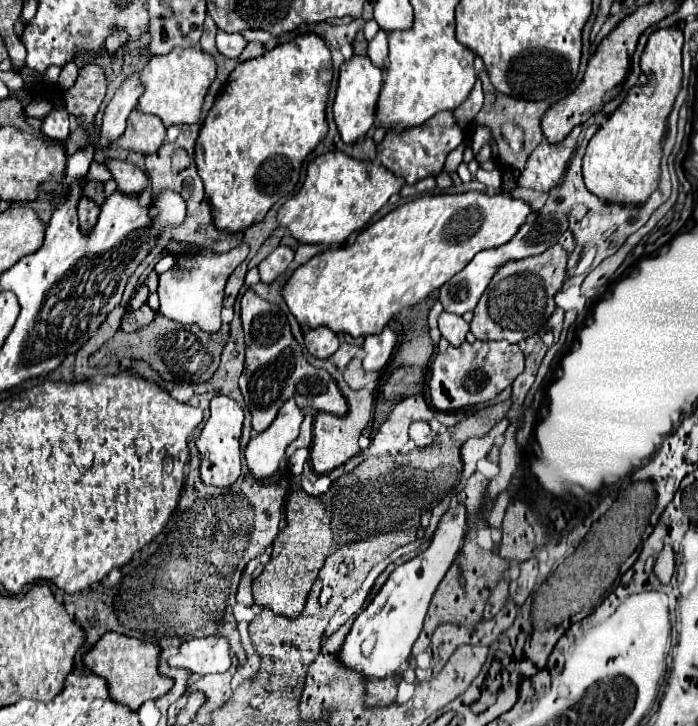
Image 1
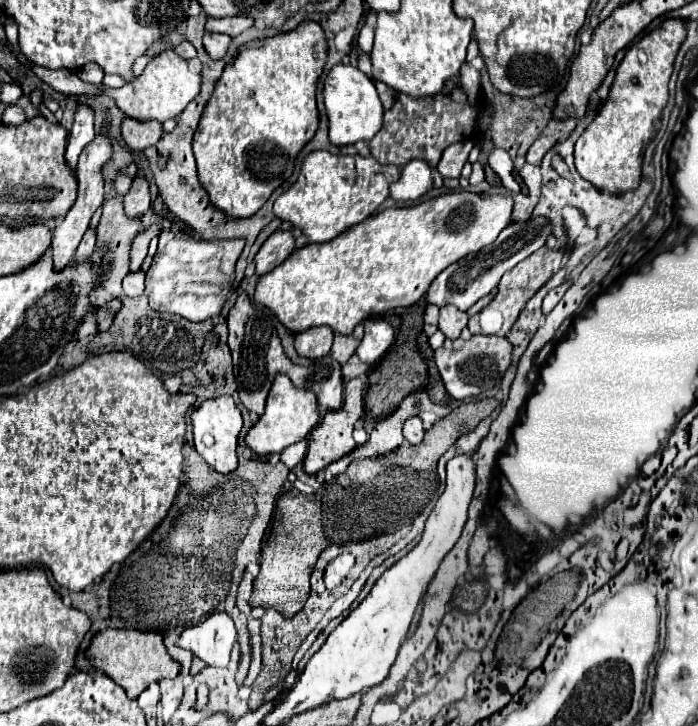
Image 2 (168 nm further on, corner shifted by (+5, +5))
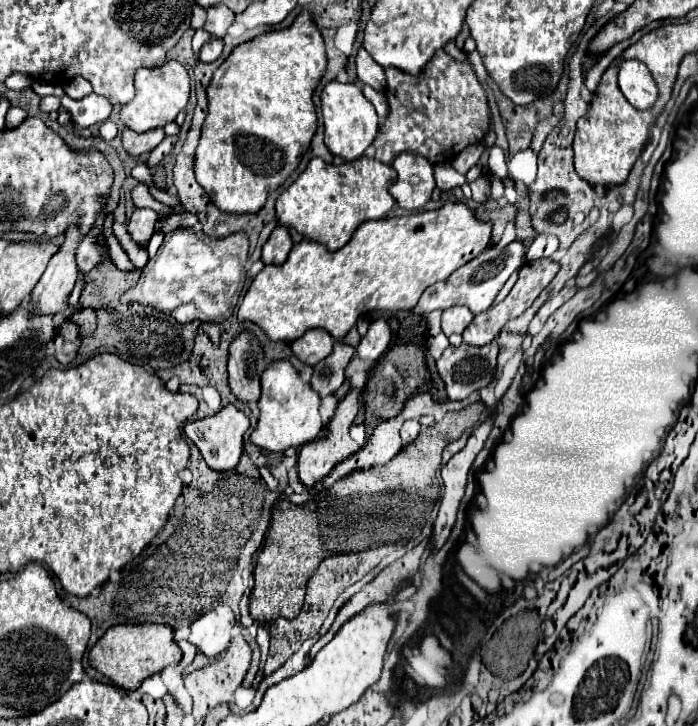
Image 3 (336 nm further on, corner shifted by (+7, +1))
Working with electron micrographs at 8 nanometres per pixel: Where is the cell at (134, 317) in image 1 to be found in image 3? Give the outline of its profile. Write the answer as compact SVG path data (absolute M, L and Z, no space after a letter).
M76 310L74 314L70 314L70 322L78 324L78 334L82 338L90 336L96 330L96 314L94 314L94 310Z

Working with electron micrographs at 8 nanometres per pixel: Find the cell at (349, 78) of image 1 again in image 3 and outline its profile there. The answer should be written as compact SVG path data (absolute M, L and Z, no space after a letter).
M330 82L322 90L322 120L324 120L324 142L334 156L346 162L358 160L364 150L374 142L378 134L378 114L374 106L364 98L356 84Z

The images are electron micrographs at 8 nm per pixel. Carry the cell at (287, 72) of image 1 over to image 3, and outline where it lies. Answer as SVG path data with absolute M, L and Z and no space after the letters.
M302 10L296 20L292 22L292 26L284 28L284 30L274 30L274 32L266 32L260 34L240 46L236 46L230 56L226 58L226 62L216 70L210 86L208 86L208 116L204 120L202 126L202 136L200 136L200 144L196 148L196 164L194 164L194 172L196 172L196 180L198 184L208 192L208 196L212 198L212 202L216 202L216 206L220 206L220 210L224 212L232 212L232 214L246 214L246 212L256 212L264 206L266 198L270 192L274 192L280 184L284 184L284 180L296 170L302 154L308 150L310 140L316 132L316 110L314 110L314 102L312 102L312 94L314 88L318 86L322 74L326 70L326 52L324 52L324 40L320 36L318 26L314 24L312 16Z

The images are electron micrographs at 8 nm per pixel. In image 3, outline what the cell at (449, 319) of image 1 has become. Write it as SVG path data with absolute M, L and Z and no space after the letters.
M452 306L452 308L444 310L444 316L442 316L442 332L446 336L462 334L464 328L472 322L472 318L474 318L474 314L466 306Z

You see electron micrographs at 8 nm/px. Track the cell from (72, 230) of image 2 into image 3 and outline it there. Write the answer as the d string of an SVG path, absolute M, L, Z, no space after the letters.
M68 230L66 240L60 246L60 252L50 260L46 272L42 274L40 282L30 294L30 300L28 300L30 314L50 314L56 320L66 316L68 298L78 278L74 252L80 240L82 238L78 230Z

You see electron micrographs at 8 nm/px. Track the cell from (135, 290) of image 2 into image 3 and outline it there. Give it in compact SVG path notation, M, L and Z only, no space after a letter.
M106 216L106 228L104 228L104 236L108 240L108 248L110 248L110 256L114 260L114 264L120 268L120 270L134 270L134 264L130 262L130 258L126 256L126 252L122 250L118 238L112 234L112 216Z

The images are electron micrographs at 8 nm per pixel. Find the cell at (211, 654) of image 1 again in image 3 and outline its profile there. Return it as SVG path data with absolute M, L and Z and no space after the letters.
M220 604L192 624L192 634L188 636L188 642L198 646L198 650L206 656L218 656L228 648L234 624L236 616L232 608Z

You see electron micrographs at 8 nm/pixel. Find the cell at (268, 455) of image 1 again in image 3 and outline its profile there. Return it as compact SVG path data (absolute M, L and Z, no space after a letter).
M274 360L272 364L268 364L268 368L262 372L260 384L262 384L262 394L258 398L260 420L250 436L250 440L256 446L268 452L284 452L290 446L300 448L302 444L318 438L324 426L318 412L320 396L310 384L302 382L298 370L288 360Z

